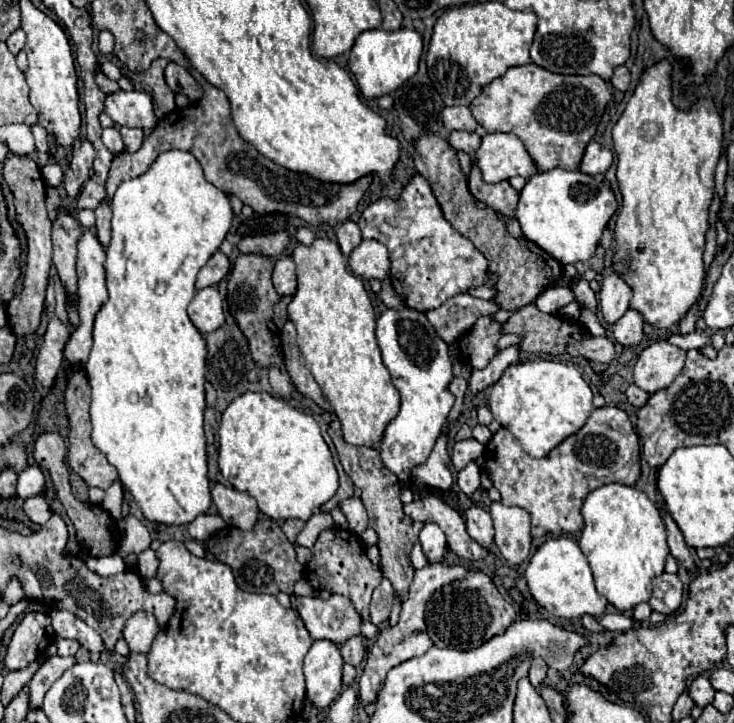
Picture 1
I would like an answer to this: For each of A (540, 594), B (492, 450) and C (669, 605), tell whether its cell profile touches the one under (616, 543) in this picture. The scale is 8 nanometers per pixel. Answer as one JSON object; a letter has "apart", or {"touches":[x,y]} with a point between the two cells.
{"A":{"touches":[591,573]},"B":{"touches":[595,489]},"C":{"touches":[652,585]}}

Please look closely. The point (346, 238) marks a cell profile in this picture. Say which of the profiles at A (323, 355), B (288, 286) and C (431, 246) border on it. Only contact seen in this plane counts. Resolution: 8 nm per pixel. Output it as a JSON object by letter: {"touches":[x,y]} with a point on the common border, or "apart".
{"A":{"touches":[339,247]},"B":"apart","C":{"touches":[359,228]}}

